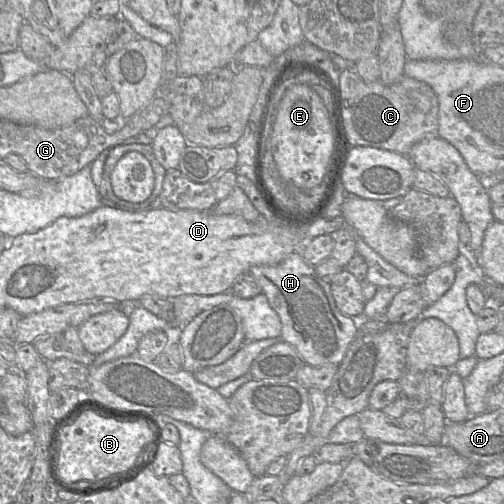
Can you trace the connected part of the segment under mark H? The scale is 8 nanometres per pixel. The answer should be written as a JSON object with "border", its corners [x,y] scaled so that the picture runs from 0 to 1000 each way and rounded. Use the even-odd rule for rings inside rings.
{"border":[[[597,490],[552,524],[502,528],[492,540],[510,556],[520,571],[520,581],[526,583],[536,607],[556,631],[560,641],[558,675],[587,694],[603,722],[617,726],[673,724],[694,681],[712,659],[712,641],[706,633],[673,617],[657,581],[655,562],[635,552],[625,540],[625,528],[603,516],[597,506]]]}

